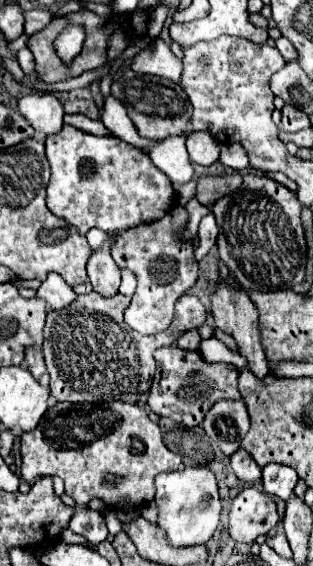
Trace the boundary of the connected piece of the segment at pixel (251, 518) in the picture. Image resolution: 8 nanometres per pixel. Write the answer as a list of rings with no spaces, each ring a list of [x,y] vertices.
[[[248,486],[232,502],[230,536],[236,542],[252,544],[258,536],[264,536],[270,528],[274,528],[278,520],[280,516],[274,500],[268,494]]]

